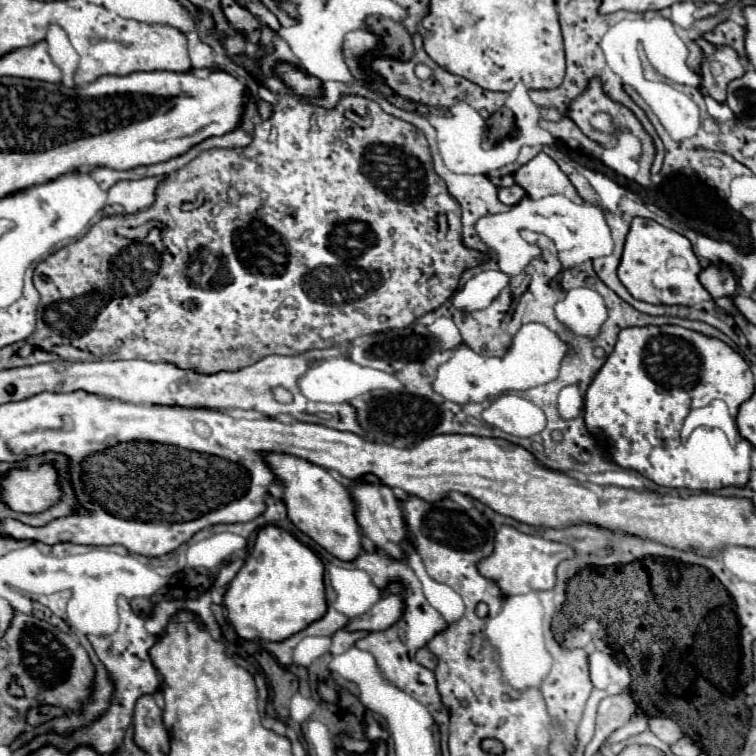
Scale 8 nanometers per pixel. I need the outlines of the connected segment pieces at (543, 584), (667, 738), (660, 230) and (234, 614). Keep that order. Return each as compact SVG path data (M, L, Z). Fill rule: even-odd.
M501 526L495 532L493 554L477 564L477 570L487 580L493 580L505 594L523 594L533 590L551 590L555 586L555 568L561 560L571 558L575 552L559 542L551 542L539 536L517 532L511 526Z
M649 716L647 722L649 722L649 730L651 730L659 740L663 740L663 742L669 744L669 746L673 746L673 744L683 736L681 728L679 728L671 718L665 718L665 716Z
M633 218L625 240L621 264L619 264L619 280L625 284L625 288L631 292L633 298L649 304L681 304L681 306L701 304L711 296L699 284L699 278L697 278L699 270L701 270L701 264L693 254L691 242L683 234L669 230L649 218ZM675 256L687 262L685 270L667 268L667 262Z
M277 526L261 528L249 560L225 592L223 606L229 610L229 622L245 640L263 638L279 642L293 636L327 612L323 574L325 566L319 556L295 536Z

